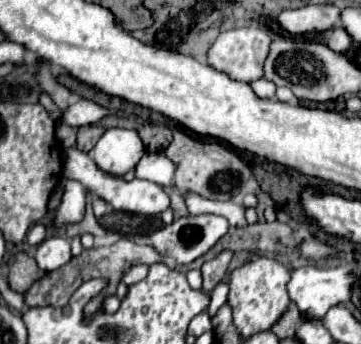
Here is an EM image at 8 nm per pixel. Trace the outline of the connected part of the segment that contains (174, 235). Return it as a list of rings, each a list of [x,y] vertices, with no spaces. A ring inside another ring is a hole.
[[[189,215],[155,231],[151,235],[151,245],[163,259],[175,261],[177,265],[187,265],[205,255],[227,231],[229,223],[225,217]]]

